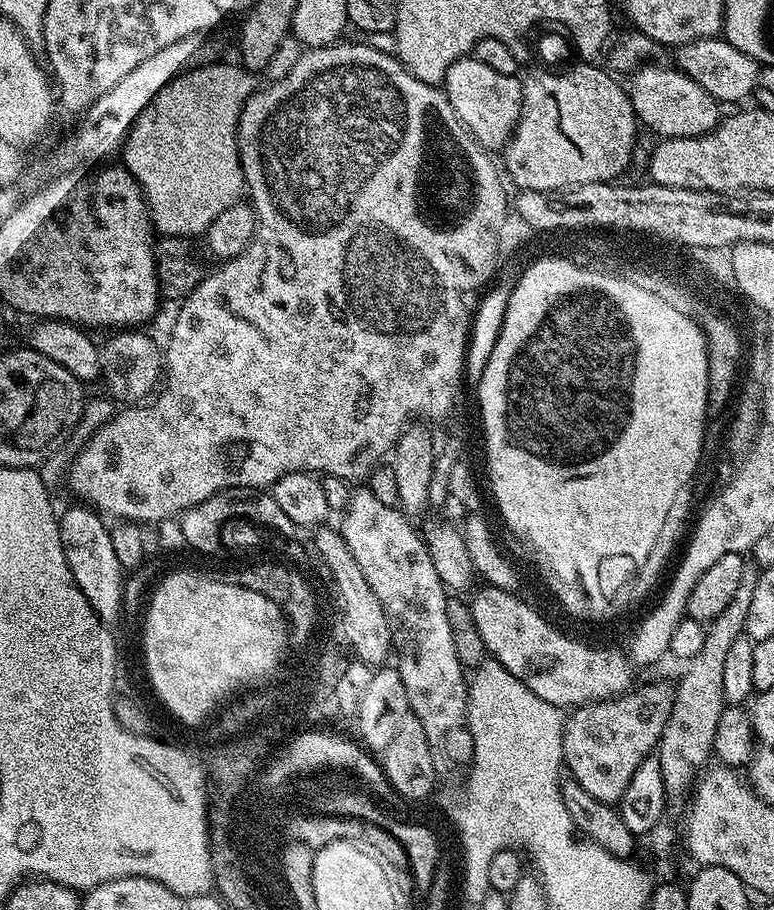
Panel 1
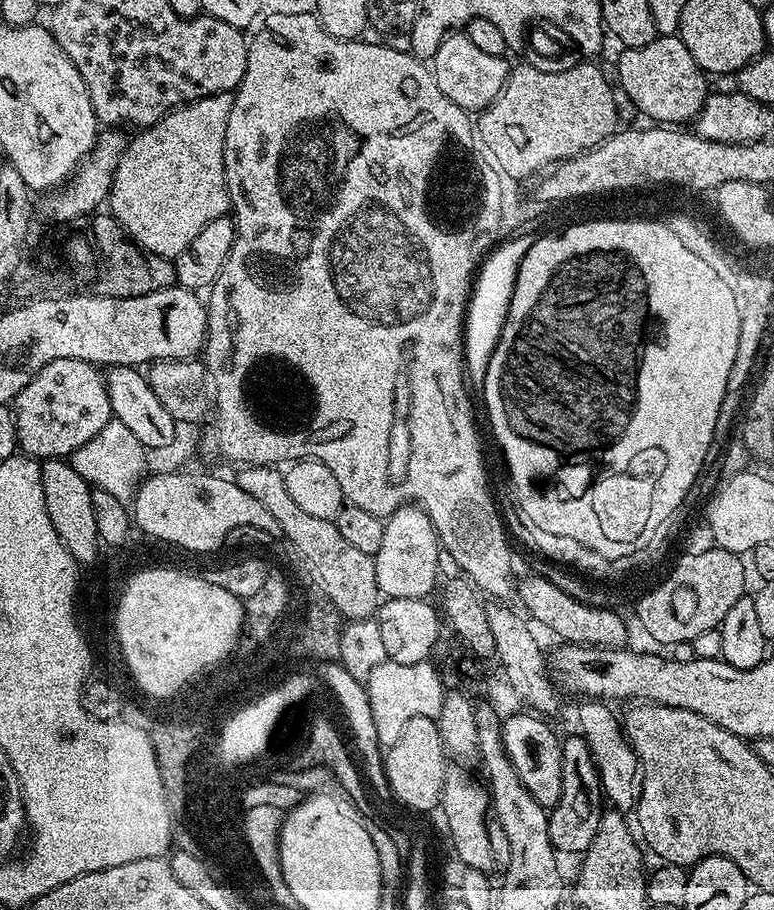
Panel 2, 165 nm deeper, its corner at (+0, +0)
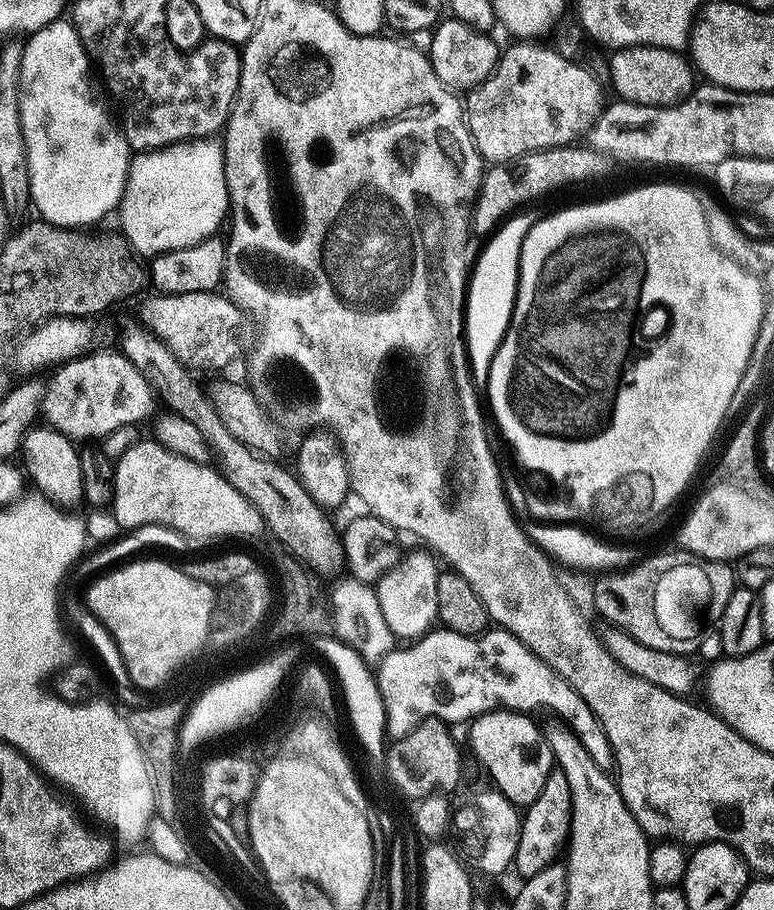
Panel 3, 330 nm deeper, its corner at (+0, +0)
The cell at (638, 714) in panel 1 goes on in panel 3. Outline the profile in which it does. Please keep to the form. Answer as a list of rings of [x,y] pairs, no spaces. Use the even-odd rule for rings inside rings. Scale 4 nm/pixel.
[[[553,767],[546,783],[542,785],[542,794],[538,794],[538,798],[534,798],[534,802],[523,809],[514,872],[520,878],[527,878],[546,870],[546,866],[557,863],[559,856],[556,855],[559,852],[561,855],[571,829],[570,785],[566,782],[566,774],[562,774],[560,768]]]

